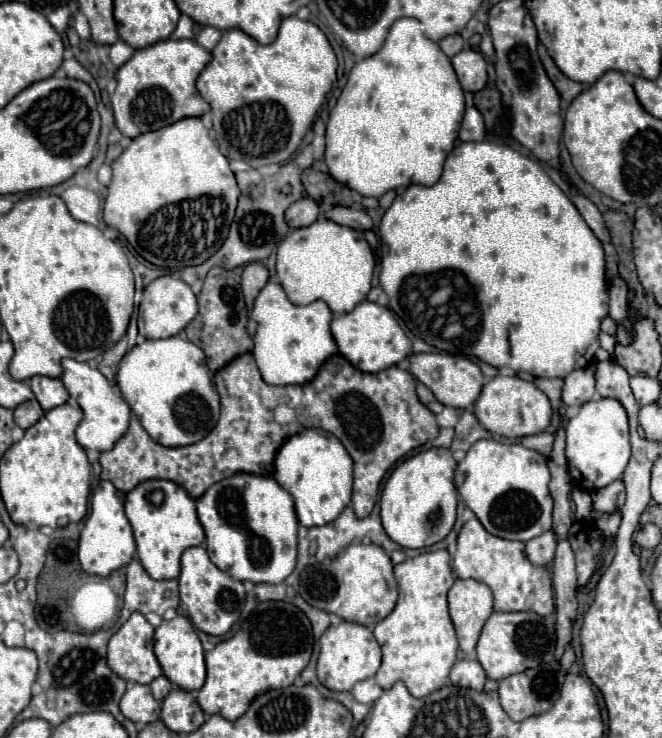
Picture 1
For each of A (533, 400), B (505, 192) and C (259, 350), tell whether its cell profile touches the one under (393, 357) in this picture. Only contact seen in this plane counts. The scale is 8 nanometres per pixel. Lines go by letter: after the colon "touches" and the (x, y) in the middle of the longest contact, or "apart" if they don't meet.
A: apart
B: touches (391, 310)
C: touches (332, 334)

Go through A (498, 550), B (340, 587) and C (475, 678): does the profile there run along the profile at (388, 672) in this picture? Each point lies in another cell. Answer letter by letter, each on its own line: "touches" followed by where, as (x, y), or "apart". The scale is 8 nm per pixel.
A: touches (451, 560)
B: touches (394, 605)
C: touches (452, 667)

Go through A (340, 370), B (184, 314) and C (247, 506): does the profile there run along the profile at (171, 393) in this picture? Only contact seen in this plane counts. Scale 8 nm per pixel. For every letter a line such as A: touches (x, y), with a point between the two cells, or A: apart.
A: touches (185, 444)
B: touches (162, 338)
C: apart

